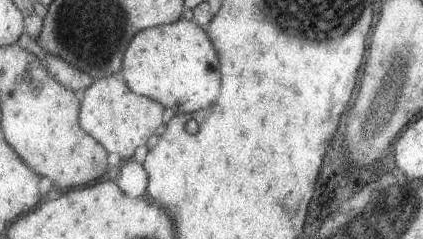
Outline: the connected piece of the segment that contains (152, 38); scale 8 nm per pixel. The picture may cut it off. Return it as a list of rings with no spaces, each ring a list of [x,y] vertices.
[[[194,19],[146,28],[126,52],[125,82],[141,96],[161,102],[177,114],[200,112],[214,105],[222,89],[221,59],[209,33]]]

